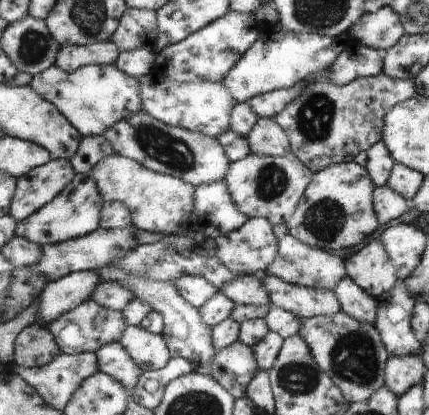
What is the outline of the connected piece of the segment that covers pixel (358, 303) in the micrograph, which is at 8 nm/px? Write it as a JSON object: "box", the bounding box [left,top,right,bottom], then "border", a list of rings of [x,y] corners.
{"box":[333,274,379,325],"border":[[[348,274],[336,285],[333,292],[344,313],[350,314],[350,317],[357,318],[362,323],[376,325],[379,308],[377,299],[367,294],[353,278],[348,277]]]}

